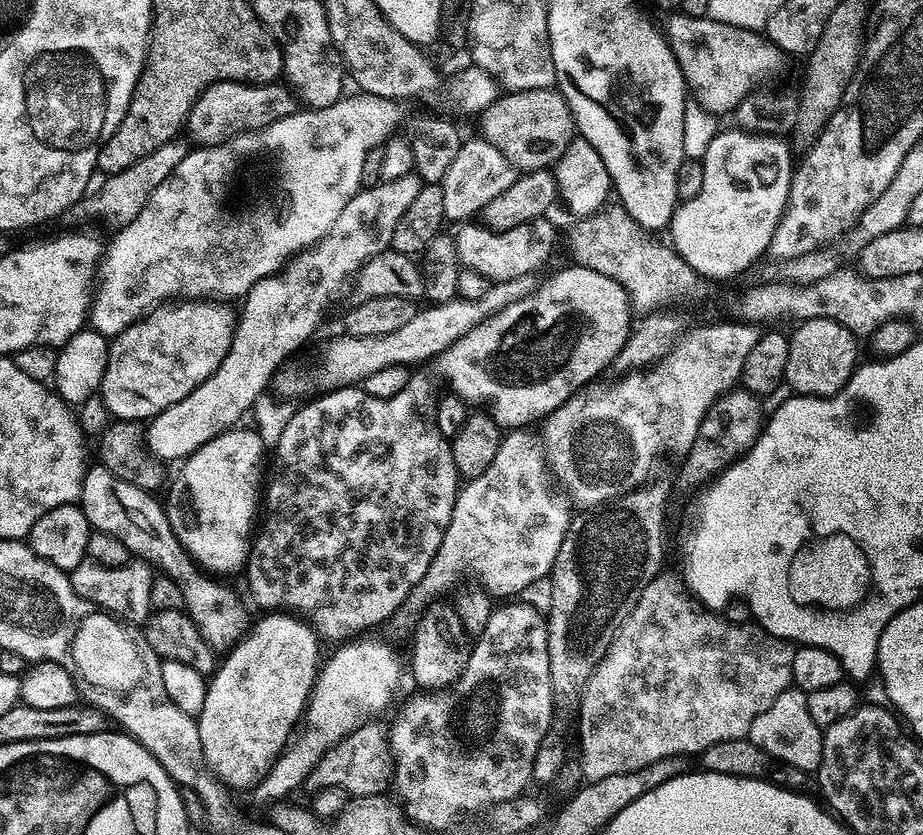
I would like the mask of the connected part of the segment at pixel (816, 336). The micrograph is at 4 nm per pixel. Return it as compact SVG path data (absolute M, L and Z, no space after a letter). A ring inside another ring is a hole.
M819 316L797 323L788 336L788 357L784 379L793 393L804 398L827 398L841 392L858 367L858 338L846 326Z

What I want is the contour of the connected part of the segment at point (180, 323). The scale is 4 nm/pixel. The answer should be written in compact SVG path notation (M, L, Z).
M184 298L179 302L165 302L140 317L135 324L114 337L108 345L108 361L101 379L98 395L106 402L110 414L117 420L151 421L174 402L182 402L226 358L236 332L237 313L231 303L217 302L212 298Z

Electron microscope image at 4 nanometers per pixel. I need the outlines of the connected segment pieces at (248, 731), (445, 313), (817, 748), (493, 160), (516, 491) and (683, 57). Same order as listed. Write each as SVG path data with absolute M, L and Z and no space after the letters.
M264 614L260 621L251 625L250 631L240 640L231 652L224 658L226 659L217 667L214 675L208 680L208 693L206 694L206 702L202 706L199 717L196 721L198 733L202 740L202 753L205 754L205 761L208 763L208 768L212 775L229 789L248 788L255 789L256 785L262 782L262 778L266 778L266 774L274 766L274 762L280 756L280 753L288 747L292 732L292 727L296 723L301 723L302 717L305 715L308 707L312 688L316 685L316 677L318 675L318 665L321 663L322 655L320 656L321 641L318 639L315 632L312 631L309 625L298 619L292 614Z
M532 276L502 280L488 287L483 298L477 300L455 298L445 304L421 307L414 314L414 318L406 322L406 326L401 326L390 334L378 334L370 338L339 334L340 336L325 342L324 349L316 360L316 372L320 375L319 391L333 392L336 388L351 388L359 385L366 378L370 378L370 374L382 370L382 366L399 364L417 366L416 364L422 363L423 360L431 361L441 352L446 351L458 338L467 334L475 324L482 323L495 312L501 312L507 304L513 304L528 296L533 287Z
M790 686L750 726L747 739L754 742L768 757L780 764L788 764L805 774L815 773L822 762L822 746L825 733L810 718L808 693L801 688Z
M482 138L476 140L465 139L458 150L458 158L450 162L450 170L446 170L442 181L442 195L444 195L446 210L445 217L449 221L467 221L474 212L481 213L483 208L502 190L506 190L517 178L517 171L509 160L494 146L485 143Z
M512 430L507 433L501 439L498 446L498 454L494 454L494 462L490 462L490 466L486 468L486 474L482 474L474 480L467 481L459 489L456 501L454 502L454 510L452 511L452 517L450 522L446 526L444 531L444 537L442 542L438 546L438 554L434 554L434 558L430 562L430 570L426 570L426 574L422 574L422 582L418 582L418 586L414 586L414 590L408 595L408 601L404 604L403 611L423 613L425 609L429 607L433 602L439 601L440 596L444 596L456 583L460 580L460 575L463 572L468 572L471 568L476 568L480 564L480 580L483 590L489 594L492 598L498 598L498 596L504 596L500 598L516 598L521 595L521 592L526 590L526 586L530 585L530 582L535 582L538 578L549 575L554 566L554 558L558 558L558 550L562 546L562 538L566 538L566 530L568 529L568 521L570 519L570 512L567 512L558 501L552 497L552 492L548 489L548 476L544 473L544 462L540 458L540 452L542 448L539 443L536 444L532 441L532 436L528 430Z
M672 14L666 27L668 45L672 47L674 58L684 75L684 83L687 91L697 100L699 107L708 114L721 114L720 112L731 113L737 106L753 95L755 86L759 80L768 80L771 76L776 76L784 68L785 53L773 44L769 44L767 39L759 31L750 28L739 28L723 24L711 18L690 18L683 14Z

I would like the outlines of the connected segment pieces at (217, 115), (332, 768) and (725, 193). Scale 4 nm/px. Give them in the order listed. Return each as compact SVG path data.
M223 80L217 84L210 85L196 100L191 114L186 121L186 132L192 135L192 144L196 146L207 146L209 144L221 144L244 132L256 132L259 128L270 126L270 122L278 122L278 118L286 118L297 111L298 101L291 91L283 83L273 82L271 84L239 84L236 80Z
M365 722L360 727L354 729L348 736L344 736L338 743L326 750L326 754L322 754L320 761L314 766L314 770L310 770L310 774L304 780L303 787L309 788L309 793L315 793L324 787L340 786L346 790L349 797L358 796L379 796L387 793L390 785L394 780L394 753L390 743L390 732L387 727L380 724L372 724L373 722Z
M731 130L717 131L702 158L704 175L702 190L689 200L677 203L672 216L670 233L671 247L676 249L688 265L709 281L728 280L739 272L744 272L763 252L772 246L774 230L784 213L788 201L788 191L792 185L794 162L787 143L776 136L757 136L748 132Z

